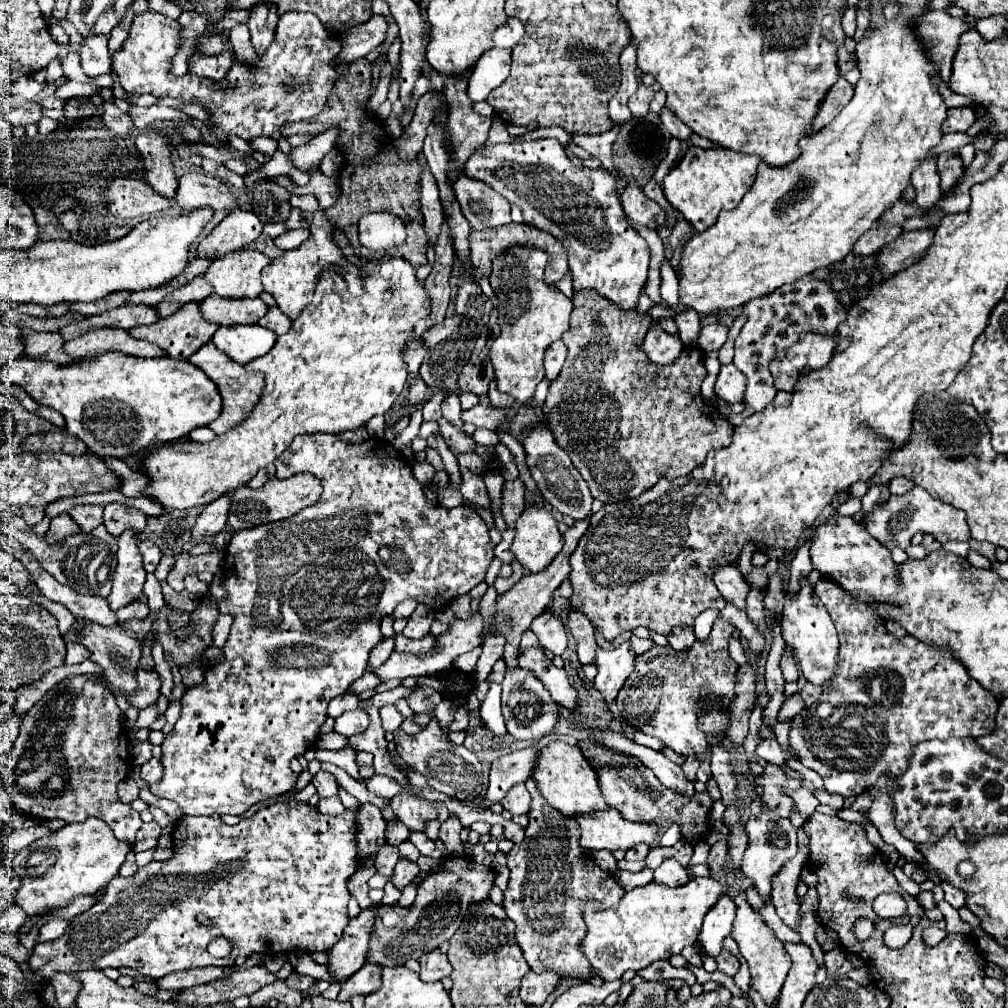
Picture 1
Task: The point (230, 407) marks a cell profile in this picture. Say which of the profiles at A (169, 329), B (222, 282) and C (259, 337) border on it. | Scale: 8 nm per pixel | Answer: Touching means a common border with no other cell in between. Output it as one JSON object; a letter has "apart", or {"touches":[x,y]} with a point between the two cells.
{"A":{"touches":[199,349]},"B":"apart","C":{"touches":[226,354]}}

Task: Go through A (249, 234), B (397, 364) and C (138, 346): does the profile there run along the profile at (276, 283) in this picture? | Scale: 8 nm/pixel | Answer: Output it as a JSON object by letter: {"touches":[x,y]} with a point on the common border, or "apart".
{"A":"apart","B":{"touches":[316,286]},"C":"apart"}

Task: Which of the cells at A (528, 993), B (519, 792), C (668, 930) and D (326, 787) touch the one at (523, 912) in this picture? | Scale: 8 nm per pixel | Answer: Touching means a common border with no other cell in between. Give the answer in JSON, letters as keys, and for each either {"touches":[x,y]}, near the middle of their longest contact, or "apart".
{"A":{"touches":[545,971]},"B":{"touches":[529,796]},"C":{"touches":[584,936]},"D":"apart"}

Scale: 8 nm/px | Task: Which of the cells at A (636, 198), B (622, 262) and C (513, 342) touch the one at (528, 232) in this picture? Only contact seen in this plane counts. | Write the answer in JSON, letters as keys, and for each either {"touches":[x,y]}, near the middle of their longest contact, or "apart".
{"A":"apart","B":{"touches":[553,236]},"C":{"touches":[527,246]}}

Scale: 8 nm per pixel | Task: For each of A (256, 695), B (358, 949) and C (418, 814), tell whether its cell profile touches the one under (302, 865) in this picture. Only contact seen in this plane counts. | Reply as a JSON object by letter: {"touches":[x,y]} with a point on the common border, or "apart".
{"A":{"touches":[196,815]},"B":{"touches":[340,937]},"C":"apart"}

